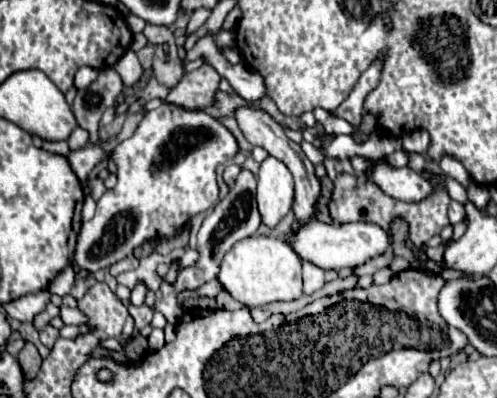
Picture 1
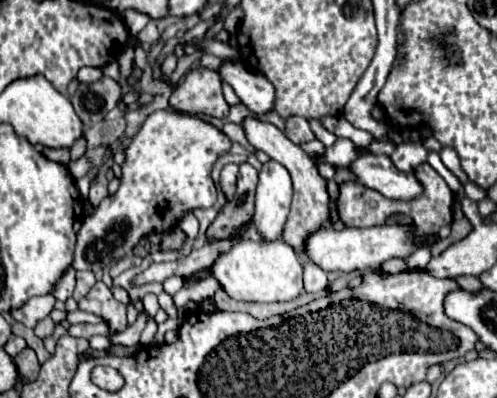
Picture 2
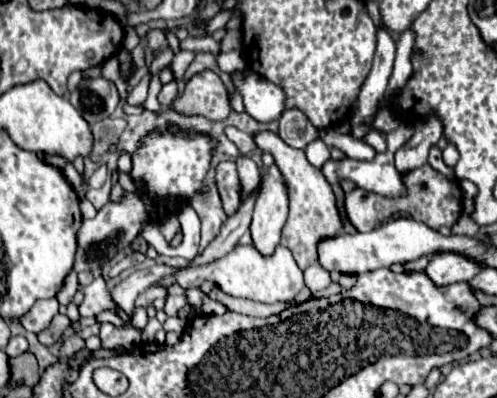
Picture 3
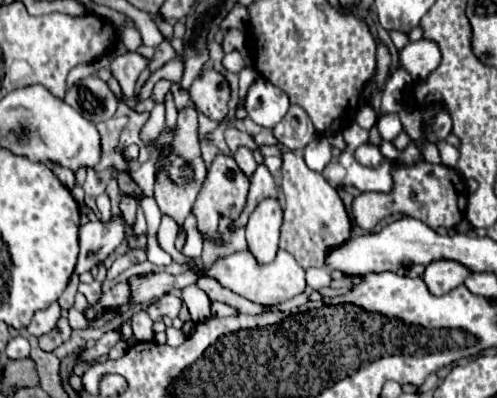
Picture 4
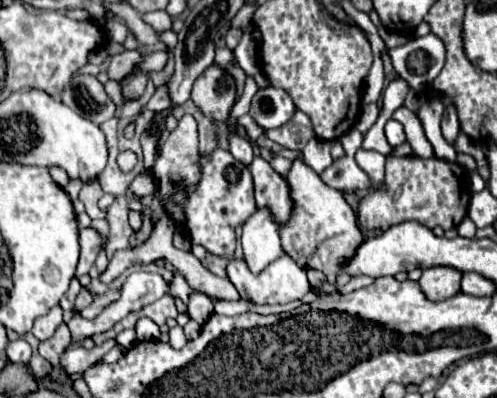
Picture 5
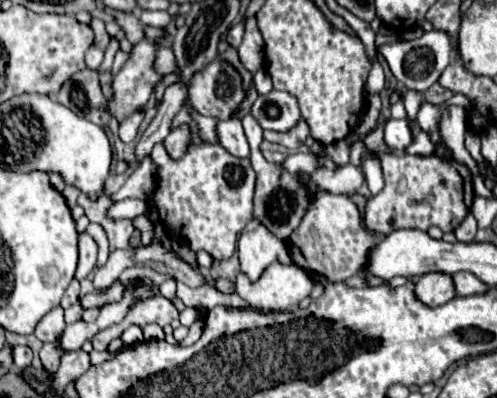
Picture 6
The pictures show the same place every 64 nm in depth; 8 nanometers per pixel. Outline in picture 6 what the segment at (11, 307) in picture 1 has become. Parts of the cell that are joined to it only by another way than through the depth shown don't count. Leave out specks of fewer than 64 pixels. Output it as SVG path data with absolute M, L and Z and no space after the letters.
M60 306L52 308L36 326L34 334L42 342L54 342L64 332L64 310Z

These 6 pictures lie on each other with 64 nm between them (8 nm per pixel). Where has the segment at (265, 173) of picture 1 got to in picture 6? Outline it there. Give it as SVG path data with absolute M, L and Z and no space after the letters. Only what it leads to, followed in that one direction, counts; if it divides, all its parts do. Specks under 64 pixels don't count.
M250 220L238 240L238 254L240 254L240 270L250 276L250 280L258 280L264 268L272 262L290 264L288 246L278 240L262 222Z

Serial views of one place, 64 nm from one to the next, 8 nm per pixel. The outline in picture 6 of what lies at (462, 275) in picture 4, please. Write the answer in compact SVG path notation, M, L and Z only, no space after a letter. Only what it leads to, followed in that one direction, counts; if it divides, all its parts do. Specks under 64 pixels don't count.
M428 272L416 282L416 296L428 306L446 304L456 296L454 280L444 272Z

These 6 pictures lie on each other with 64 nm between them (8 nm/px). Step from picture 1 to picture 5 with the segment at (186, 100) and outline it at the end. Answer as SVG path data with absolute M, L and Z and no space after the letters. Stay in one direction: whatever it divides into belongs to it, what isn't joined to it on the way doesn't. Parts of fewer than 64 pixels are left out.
M216 64L208 66L204 74L200 74L192 88L194 104L212 120L224 122L230 116L230 110L236 100L234 78L226 74Z

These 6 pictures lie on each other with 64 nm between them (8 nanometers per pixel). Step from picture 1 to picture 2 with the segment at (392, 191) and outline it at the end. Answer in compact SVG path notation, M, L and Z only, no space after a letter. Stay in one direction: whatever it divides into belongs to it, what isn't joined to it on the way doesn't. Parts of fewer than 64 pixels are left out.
M366 154L350 166L364 186L378 190L386 198L412 200L424 192L424 186L418 182L414 172L398 170L388 156Z

